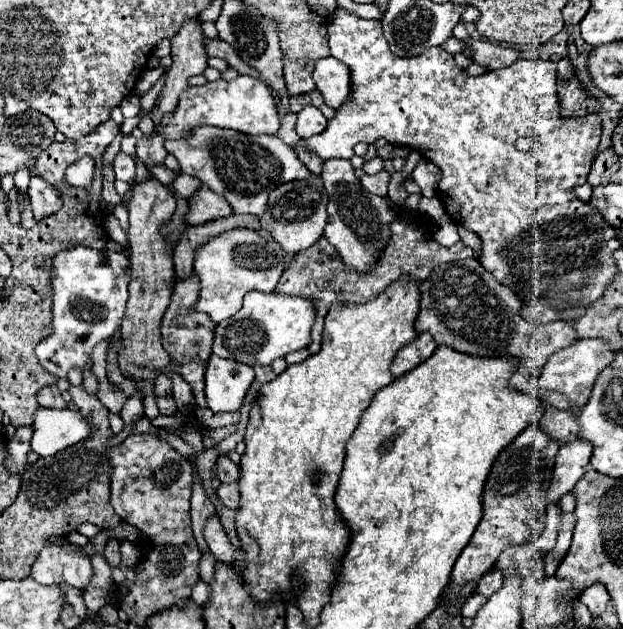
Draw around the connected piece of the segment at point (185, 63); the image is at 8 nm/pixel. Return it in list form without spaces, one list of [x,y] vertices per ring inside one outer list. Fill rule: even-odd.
[[[190,19],[188,23],[184,23],[184,27],[172,37],[172,59],[174,59],[174,63],[168,71],[166,85],[160,91],[156,105],[152,109],[152,119],[154,119],[156,127],[162,123],[162,117],[166,113],[176,111],[180,93],[190,87],[188,79],[204,73],[204,69],[208,67],[202,41],[204,41],[204,33],[200,29],[198,19]]]

